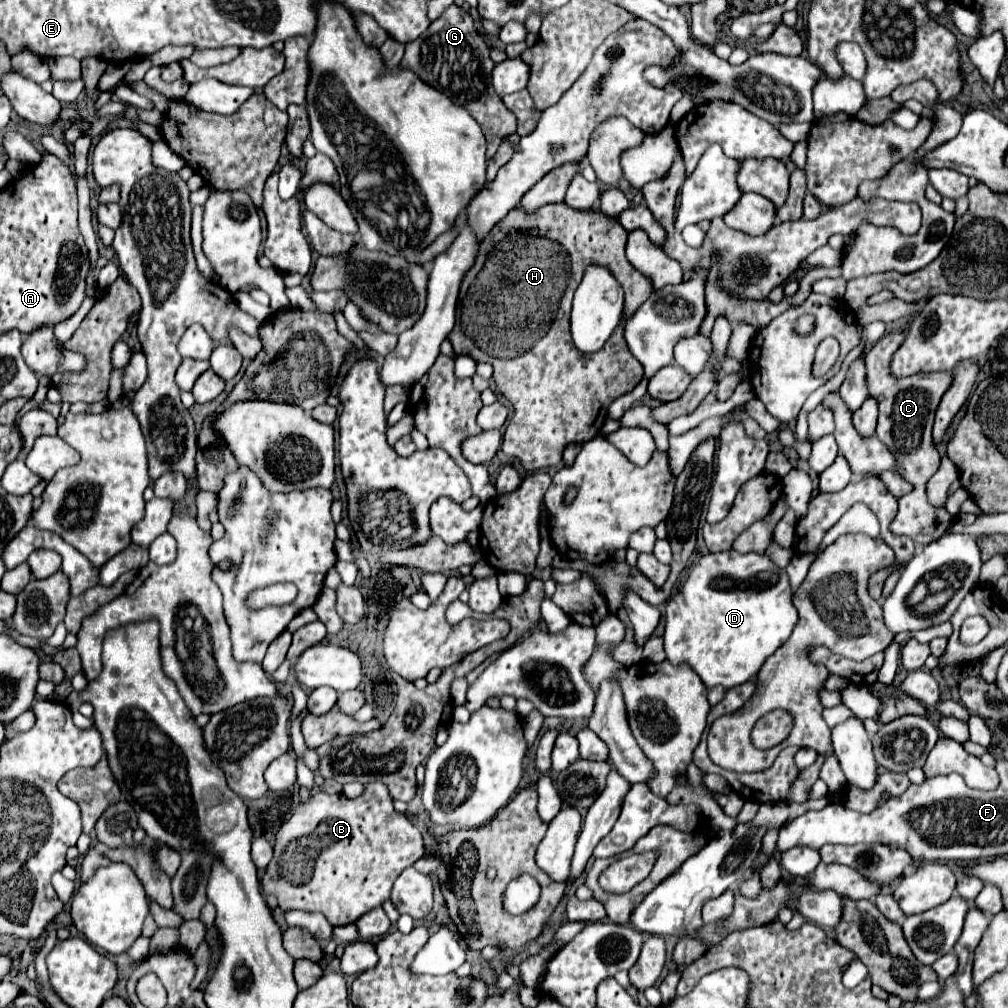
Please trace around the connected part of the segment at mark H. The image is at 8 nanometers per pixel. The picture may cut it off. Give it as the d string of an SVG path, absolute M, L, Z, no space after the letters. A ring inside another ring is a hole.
M565 203L543 205L533 213L513 209L483 239L475 257L475 265L465 273L461 281L457 323L449 335L449 341L455 349L455 355L467 355L473 357L477 363L491 363L495 367L497 389L515 407L513 419L505 429L501 449L507 457L519 459L529 471L555 467L561 463L561 453L565 445L587 443L597 437L601 427L605 425L607 407L621 395L629 393L643 377L643 367L627 349L623 325L631 317L631 313L635 313L649 299L653 287L649 279L635 271L627 261L625 241L627 231L621 229L617 221L607 219L597 207L589 209L587 213L569 209L569 205ZM589 265L607 265L607 269L613 273L613 277L625 291L621 325L613 331L603 349L595 353L579 351L573 345L569 333L571 299Z

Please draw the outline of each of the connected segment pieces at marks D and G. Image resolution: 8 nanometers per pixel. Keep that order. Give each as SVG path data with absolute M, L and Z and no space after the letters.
M733 549L709 553L691 569L681 591L666 603L663 635L666 658L673 665L689 663L707 687L723 685L725 689L731 689L757 675L763 661L789 639L797 619L799 615L793 605L787 571L779 569L765 553L739 555Z
M451 5L439 19L435 19L427 33L407 43L405 55L401 59L403 69L411 69L425 83L433 85L433 89L445 93L455 105L461 105L469 111L469 115L481 125L483 135L487 139L487 159L491 159L501 143L501 139L509 133L515 133L517 121L513 113L503 105L499 95L495 93L489 73L493 69L493 61L489 57L489 47L473 25L473 19L467 11L457 5Z

